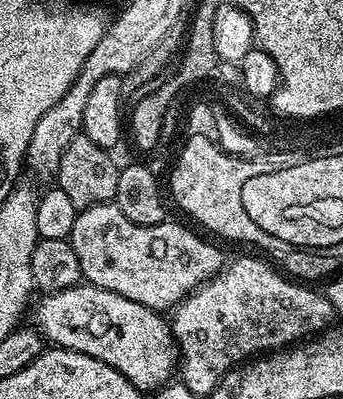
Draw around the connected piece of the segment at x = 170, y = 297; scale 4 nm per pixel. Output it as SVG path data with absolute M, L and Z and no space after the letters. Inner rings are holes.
M110 202L95 203L92 207L83 208L74 221L70 242L74 253L78 255L81 276L91 286L113 291L130 301L138 301L138 305L146 305L151 311L164 313L183 301L191 291L201 287L207 279L212 279L219 271L223 271L226 266L223 253L214 244L207 243L203 234L200 235L195 235L190 228L171 221L149 227L131 223L115 202Z

